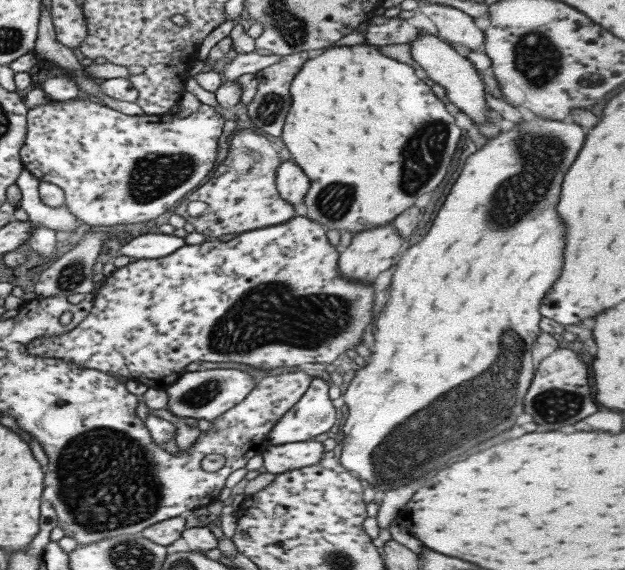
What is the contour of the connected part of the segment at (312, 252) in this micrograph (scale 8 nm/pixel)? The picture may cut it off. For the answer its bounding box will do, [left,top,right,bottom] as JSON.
[28,212,374,390]

